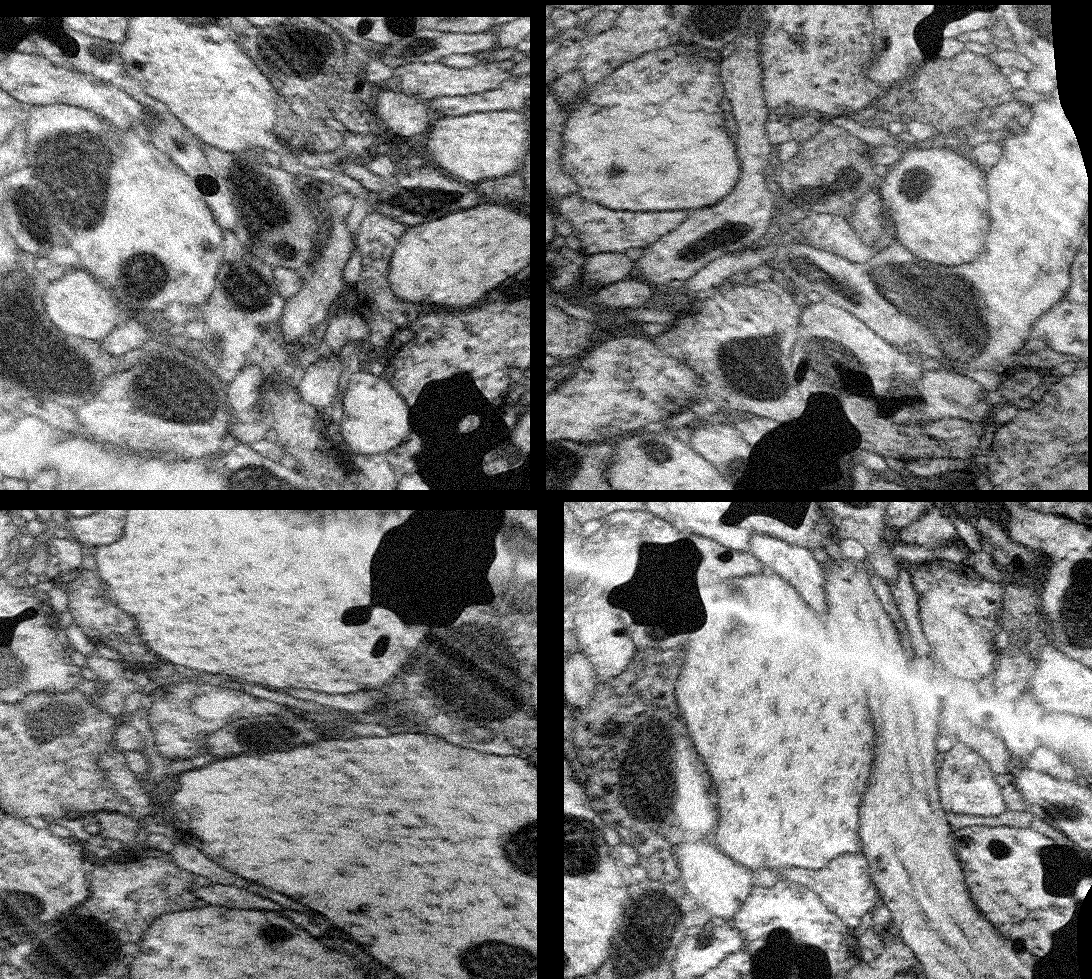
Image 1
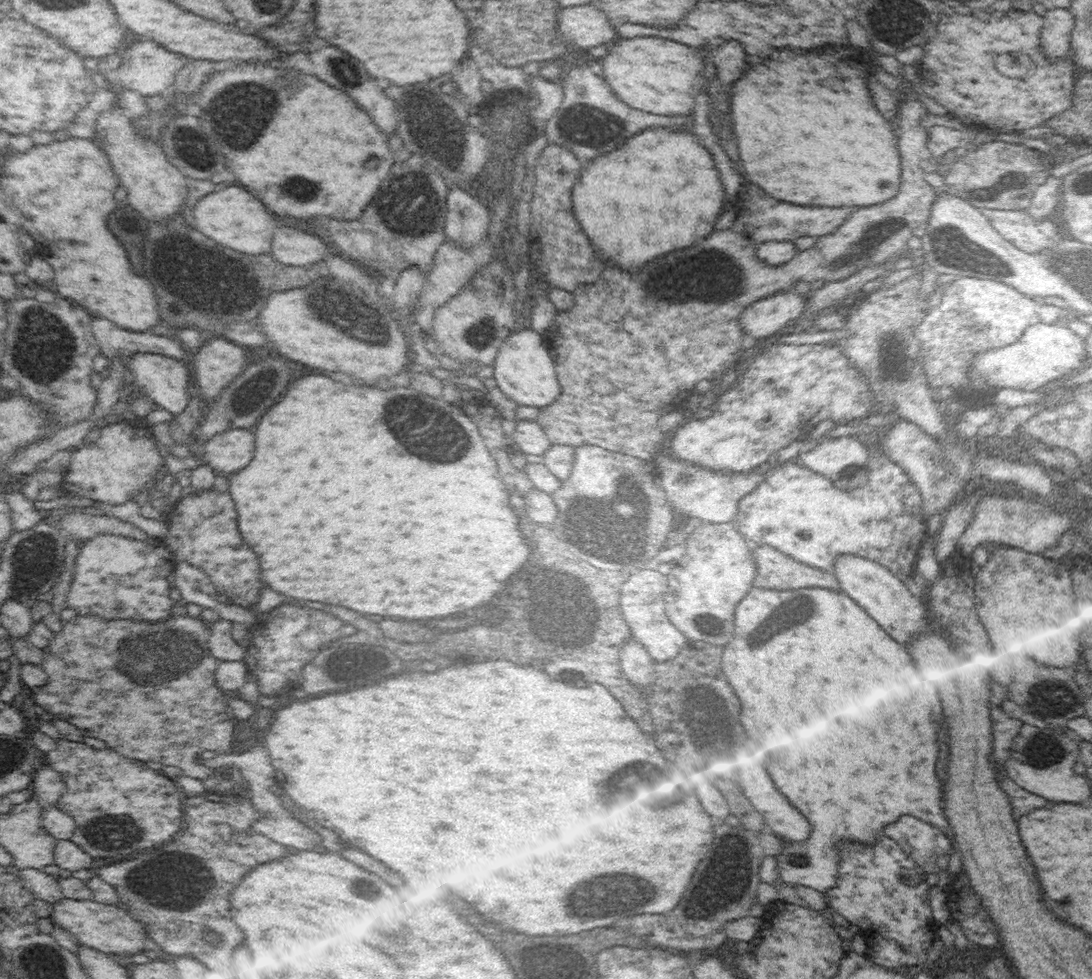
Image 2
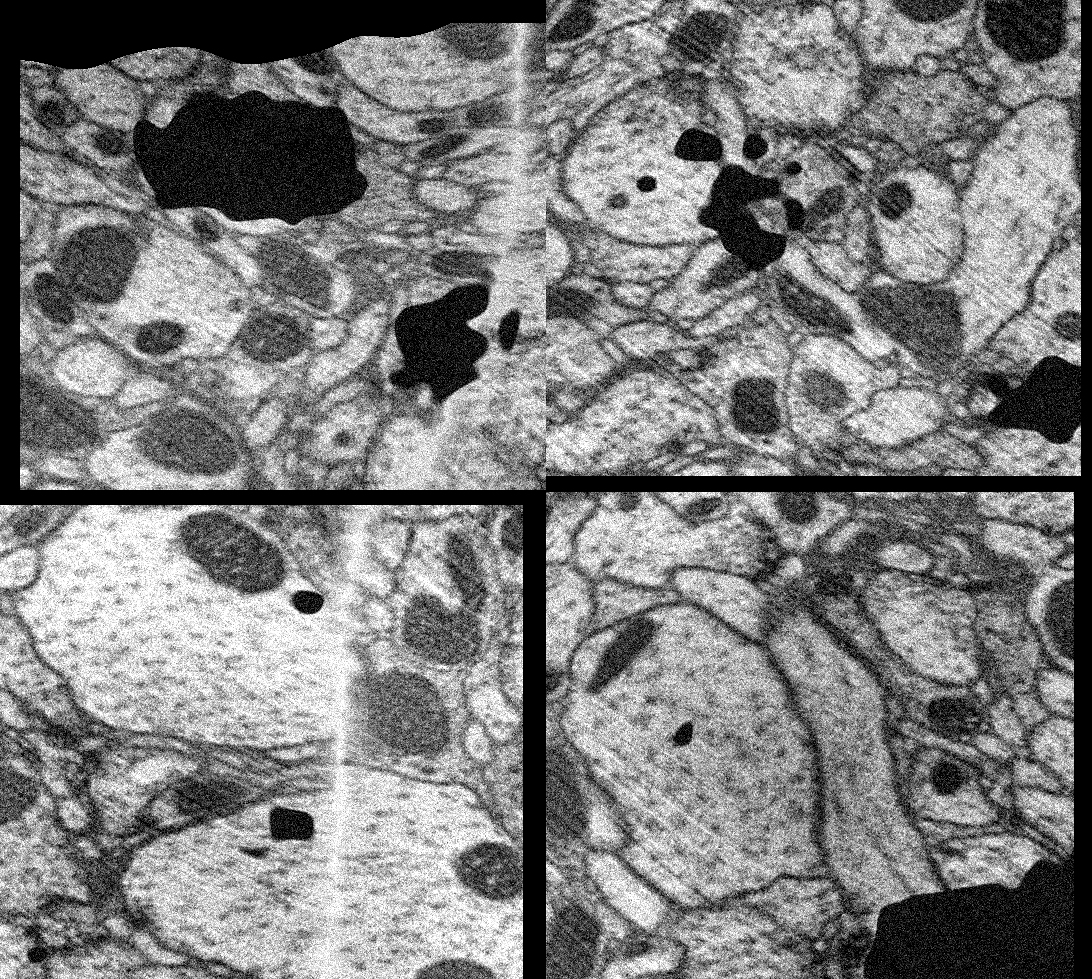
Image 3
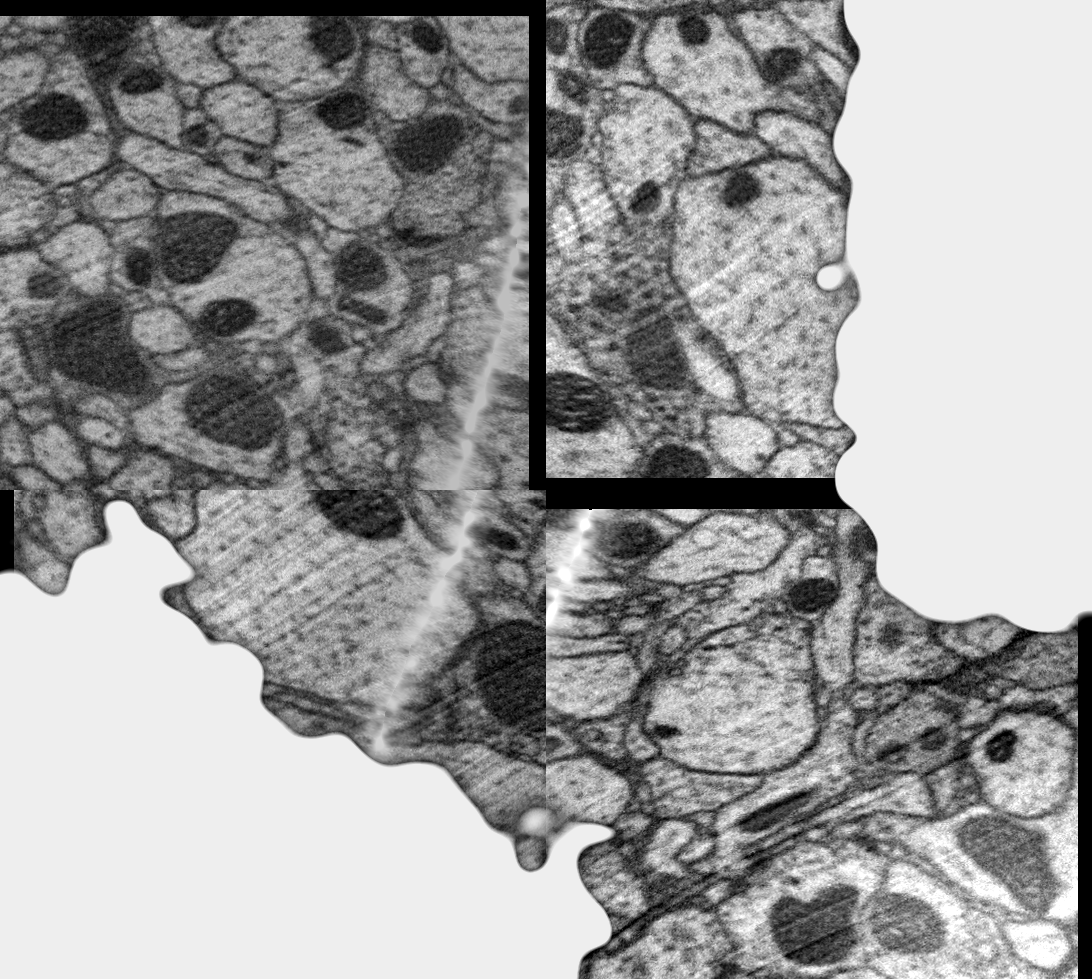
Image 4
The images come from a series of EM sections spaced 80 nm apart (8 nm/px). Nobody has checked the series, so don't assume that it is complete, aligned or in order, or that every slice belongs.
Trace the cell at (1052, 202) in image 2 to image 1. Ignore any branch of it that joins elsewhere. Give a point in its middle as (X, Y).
(868, 222)

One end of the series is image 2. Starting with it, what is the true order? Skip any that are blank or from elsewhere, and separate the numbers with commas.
2, 3, 1, 4

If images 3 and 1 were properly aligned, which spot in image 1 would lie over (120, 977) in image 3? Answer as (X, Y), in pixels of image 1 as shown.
(162, 889)

